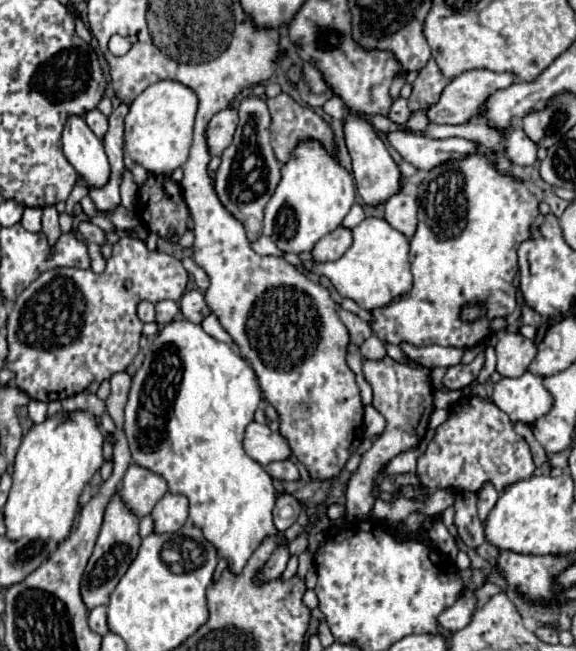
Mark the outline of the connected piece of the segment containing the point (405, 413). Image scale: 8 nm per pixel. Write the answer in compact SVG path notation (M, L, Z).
M385 357L381 361L363 361L363 375L373 389L373 407L383 413L387 427L373 447L361 455L361 463L345 487L345 507L349 521L362 520L372 509L375 497L371 495L371 483L377 471L387 465L395 455L413 449L425 437L427 421L433 411L433 389L431 389L431 371L425 367L409 367Z

